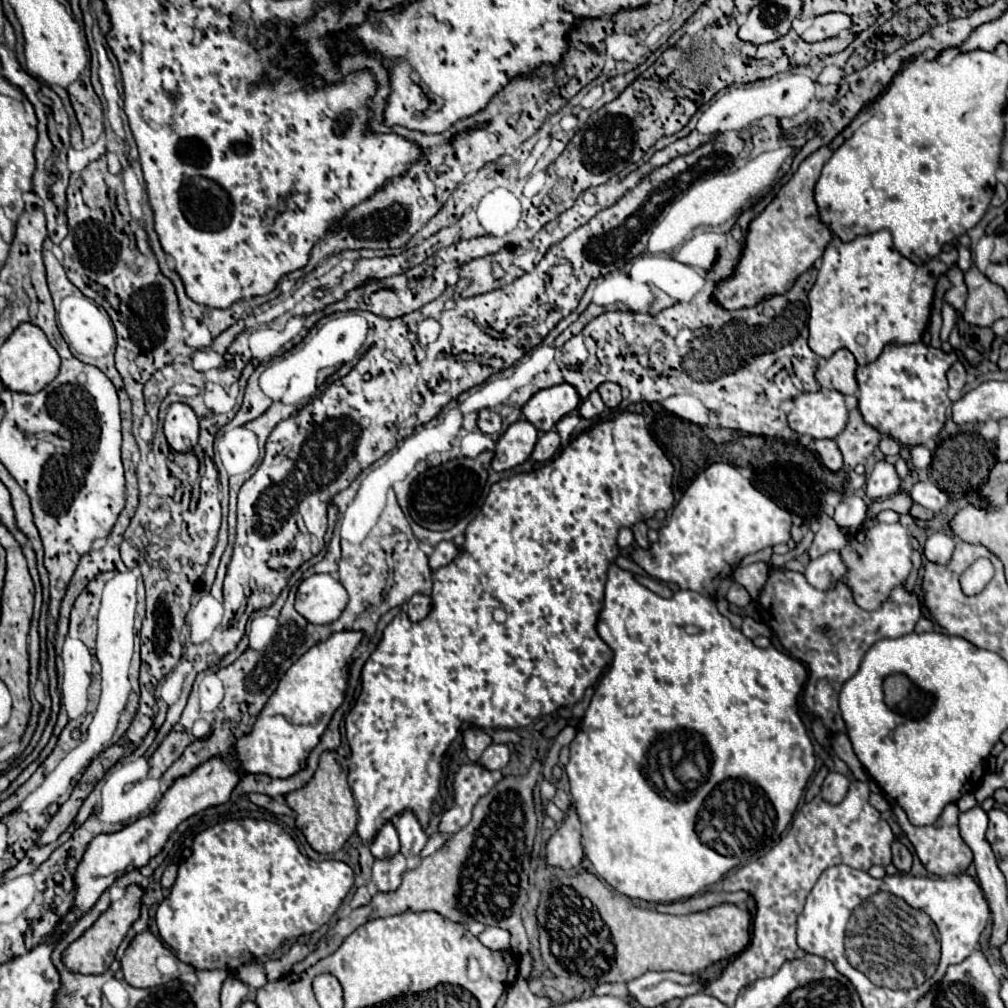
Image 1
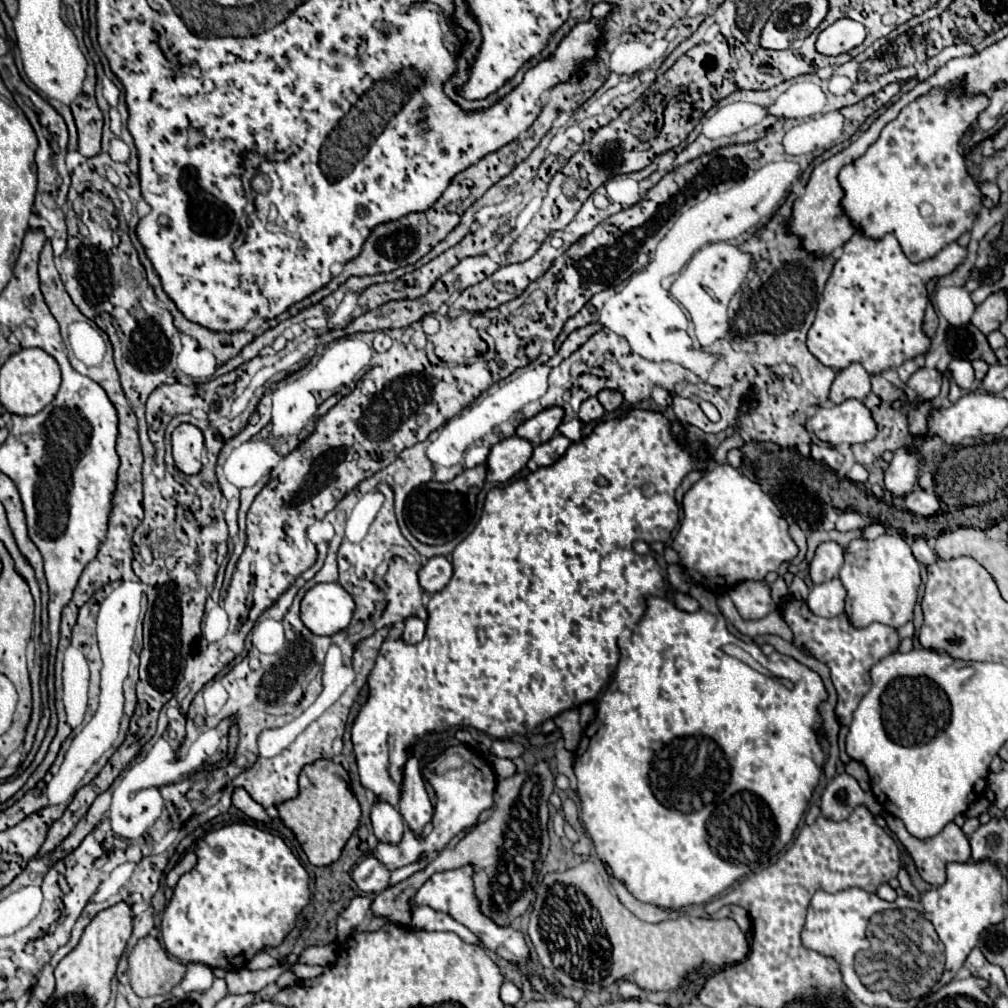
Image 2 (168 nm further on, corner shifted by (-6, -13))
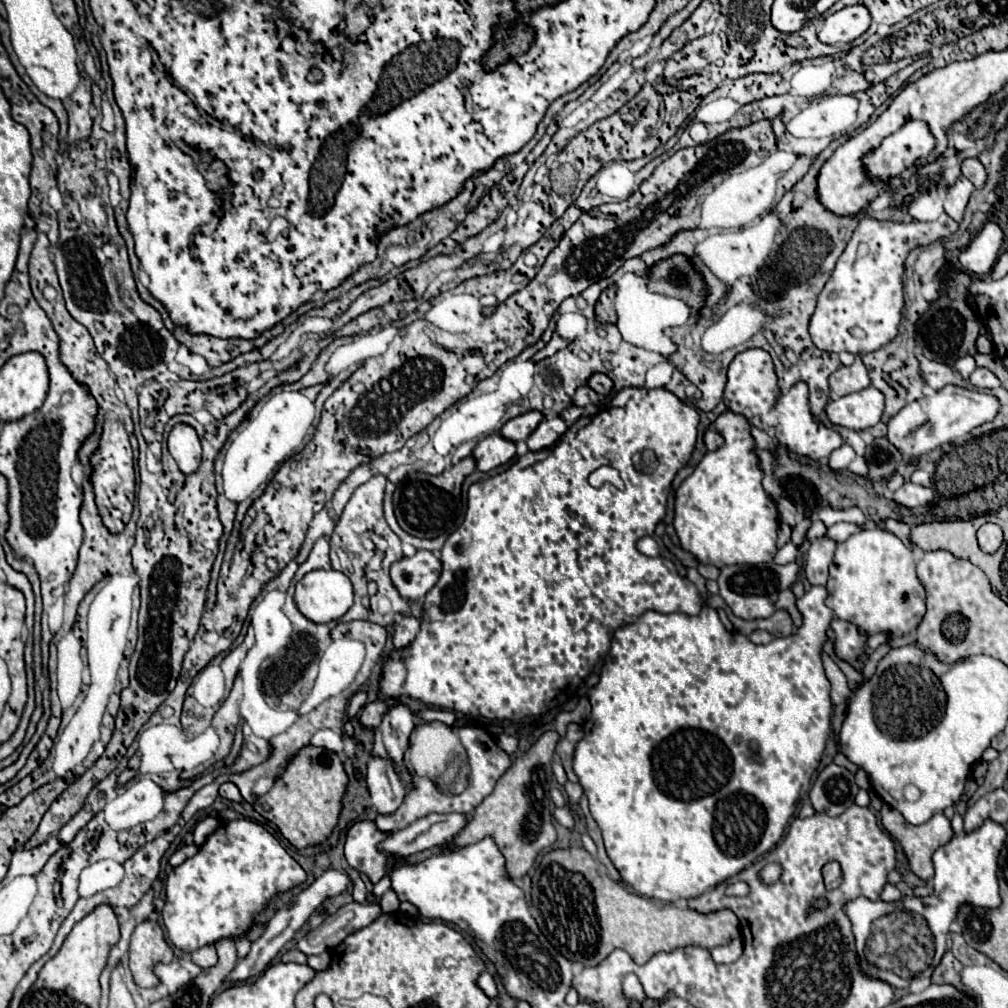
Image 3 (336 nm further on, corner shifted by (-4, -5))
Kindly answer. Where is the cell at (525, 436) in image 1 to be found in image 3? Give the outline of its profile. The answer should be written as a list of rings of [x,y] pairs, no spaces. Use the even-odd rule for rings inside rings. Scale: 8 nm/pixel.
[[[491,434],[477,442],[473,448],[475,464],[481,472],[489,472],[501,464],[507,464],[515,456],[515,444],[505,440],[501,434]]]

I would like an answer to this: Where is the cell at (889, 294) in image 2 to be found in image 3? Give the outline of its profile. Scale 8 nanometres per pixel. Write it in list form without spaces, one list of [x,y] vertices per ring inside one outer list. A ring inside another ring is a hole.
[[[943,214],[935,222],[911,222],[911,224],[899,224],[899,222],[879,222],[871,216],[865,216],[857,230],[853,232],[853,238],[849,240],[847,248],[839,256],[835,270],[831,278],[827,280],[825,288],[821,290],[817,298],[815,314],[809,322],[809,334],[813,344],[819,350],[825,352],[843,352],[849,350],[853,354],[867,354],[873,350],[879,350],[887,342],[891,342],[897,336],[897,326],[901,320],[901,308],[903,308],[903,282],[901,274],[905,270],[905,258],[911,248],[921,244],[931,244],[939,238],[949,238],[953,232],[957,232],[957,222]]]

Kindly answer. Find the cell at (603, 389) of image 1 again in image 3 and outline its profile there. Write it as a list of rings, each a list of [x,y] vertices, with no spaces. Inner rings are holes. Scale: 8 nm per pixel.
[[[595,374],[595,376],[591,376],[591,380],[589,380],[587,384],[589,384],[597,394],[601,394],[601,396],[607,396],[607,394],[611,392],[611,388],[613,388],[611,378],[605,376],[605,374]]]

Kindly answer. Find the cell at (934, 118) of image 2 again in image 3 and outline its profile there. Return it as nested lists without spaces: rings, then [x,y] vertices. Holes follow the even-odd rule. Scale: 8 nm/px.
[[[909,120],[899,132],[887,136],[883,144],[865,156],[867,174],[873,180],[889,182],[891,188],[903,186],[901,174],[919,156],[929,156],[935,146],[935,138],[921,120]]]

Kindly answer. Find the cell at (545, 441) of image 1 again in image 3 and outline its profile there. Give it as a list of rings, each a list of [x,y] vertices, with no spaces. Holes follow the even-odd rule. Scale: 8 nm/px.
[[[555,416],[555,418],[549,418],[549,420],[545,418],[545,420],[541,420],[541,424],[527,438],[527,446],[533,452],[537,452],[541,448],[547,448],[547,446],[555,444],[563,436],[565,430],[567,430],[567,424],[561,416]]]

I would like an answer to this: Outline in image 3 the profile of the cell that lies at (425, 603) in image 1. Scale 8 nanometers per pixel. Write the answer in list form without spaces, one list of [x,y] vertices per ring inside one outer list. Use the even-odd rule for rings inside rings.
[[[403,616],[397,620],[395,624],[395,636],[393,636],[393,644],[395,648],[405,648],[407,644],[413,642],[413,638],[419,632],[419,620],[413,616]]]

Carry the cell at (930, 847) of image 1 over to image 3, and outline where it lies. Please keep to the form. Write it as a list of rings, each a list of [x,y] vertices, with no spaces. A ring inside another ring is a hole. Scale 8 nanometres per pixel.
[[[885,804],[881,808],[881,824],[903,846],[903,852],[909,860],[913,874],[919,878],[931,878],[933,852],[939,846],[947,844],[953,836],[949,820],[943,814],[935,814],[925,824],[913,826],[913,824],[907,824],[901,812]]]

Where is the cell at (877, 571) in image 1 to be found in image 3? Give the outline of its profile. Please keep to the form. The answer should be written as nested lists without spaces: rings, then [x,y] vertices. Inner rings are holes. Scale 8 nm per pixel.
[[[863,528],[849,536],[845,542],[837,544],[835,558],[829,566],[827,580],[827,600],[825,604],[835,612],[837,618],[847,620],[869,636],[887,632],[891,636],[903,636],[913,632],[925,616],[925,588],[915,574],[915,560],[911,548],[907,548],[897,536],[883,528]]]

